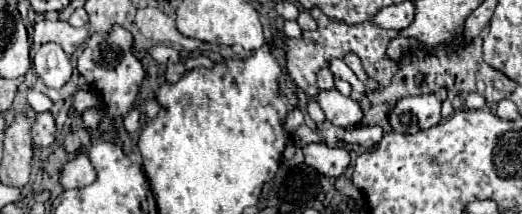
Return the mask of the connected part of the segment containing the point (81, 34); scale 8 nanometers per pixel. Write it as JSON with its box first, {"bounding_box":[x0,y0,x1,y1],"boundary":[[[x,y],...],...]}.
{"bounding_box":[33,18,89,54],"boundary":[[[43,18],[35,24],[35,34],[33,34],[33,42],[35,44],[45,44],[45,42],[55,42],[59,44],[67,54],[73,54],[89,36],[89,30],[83,28],[75,28],[65,20],[51,20],[51,18]]]}

